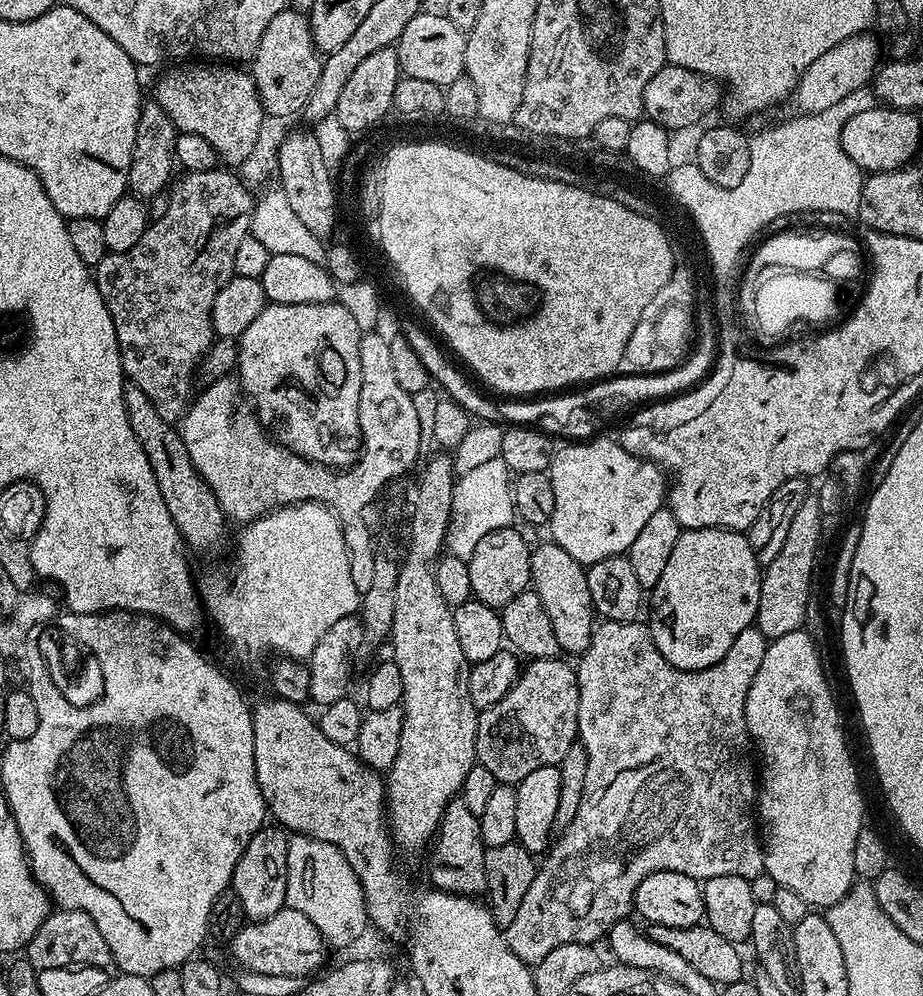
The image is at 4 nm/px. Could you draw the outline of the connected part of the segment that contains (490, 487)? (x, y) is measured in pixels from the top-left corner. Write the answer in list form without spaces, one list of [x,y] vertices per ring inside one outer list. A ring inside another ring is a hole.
[[[499,458],[486,462],[483,466],[474,466],[474,470],[459,475],[452,495],[450,522],[444,535],[447,555],[466,562],[470,554],[474,554],[479,540],[486,538],[486,534],[513,527],[512,482],[513,477],[506,462]]]

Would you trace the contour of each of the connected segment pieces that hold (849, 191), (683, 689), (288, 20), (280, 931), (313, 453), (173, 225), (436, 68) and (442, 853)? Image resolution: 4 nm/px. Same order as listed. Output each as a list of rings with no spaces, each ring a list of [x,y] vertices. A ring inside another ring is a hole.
[[[861,90],[842,98],[842,102],[828,110],[796,114],[785,124],[776,124],[753,135],[750,170],[746,170],[746,178],[733,188],[714,186],[710,178],[699,174],[691,174],[685,180],[667,181],[673,198],[688,208],[704,239],[710,276],[720,276],[720,268],[741,269],[740,255],[744,247],[779,216],[788,216],[791,212],[837,212],[840,216],[855,217],[859,213],[865,177],[846,150],[842,150],[840,135],[842,126],[854,114],[872,107],[873,93]]]
[[[604,620],[593,627],[590,646],[579,657],[580,664],[575,665],[578,678],[578,736],[589,756],[585,789],[582,791],[578,814],[568,828],[559,833],[560,841],[558,836],[550,851],[543,857],[544,864],[542,860],[537,867],[534,882],[530,882],[530,890],[526,890],[526,898],[522,898],[518,914],[514,914],[514,922],[510,922],[506,929],[510,950],[514,950],[514,954],[518,954],[518,958],[522,958],[524,964],[529,966],[540,964],[542,958],[546,958],[546,954],[554,950],[554,946],[595,945],[596,940],[603,941],[611,928],[625,919],[629,915],[628,911],[630,913],[633,911],[638,886],[642,878],[650,874],[677,872],[703,882],[710,878],[722,878],[722,874],[738,874],[752,881],[755,876],[764,872],[764,845],[758,831],[758,768],[757,765],[752,765],[754,748],[750,743],[746,726],[746,694],[750,694],[750,682],[754,682],[754,674],[758,674],[762,658],[766,658],[769,643],[770,641],[754,626],[747,628],[742,630],[742,634],[738,634],[738,638],[734,638],[734,646],[726,650],[726,654],[717,664],[704,668],[701,672],[687,672],[670,666],[670,662],[662,658],[658,646],[654,646],[654,638],[647,623],[636,620],[630,622]]]
[[[289,10],[275,16],[262,34],[258,50],[250,58],[250,73],[263,111],[269,116],[289,118],[295,117],[295,112],[296,115],[303,113],[314,82],[318,82],[321,63],[322,56],[308,27],[307,15],[300,10]]]
[[[285,906],[270,918],[259,922],[245,923],[239,934],[230,942],[232,956],[240,963],[241,969],[258,970],[258,974],[309,977],[325,967],[324,955],[329,945],[323,934],[298,910]]]
[[[337,302],[327,304],[269,304],[265,303],[262,314],[246,326],[246,330],[238,338],[236,349],[235,371],[238,373],[241,389],[250,401],[257,420],[276,443],[286,446],[294,454],[304,456],[307,460],[313,460],[315,464],[321,464],[327,468],[348,468],[356,462],[360,454],[362,441],[360,438],[360,419],[358,418],[358,402],[362,390],[362,362],[360,361],[360,337],[362,331],[354,320],[353,315]]]
[[[217,166],[205,172],[184,172],[181,177],[180,181],[177,179],[171,185],[170,191],[167,193],[167,196],[169,195],[168,205],[165,206],[164,213],[157,220],[155,217],[149,223],[147,230],[142,234],[142,238],[138,238],[138,242],[134,242],[134,246],[130,246],[130,250],[109,252],[108,255],[102,258],[102,262],[98,262],[94,266],[96,285],[106,302],[106,310],[110,310],[110,318],[114,322],[114,330],[116,331],[120,354],[124,362],[125,377],[139,390],[142,390],[142,393],[146,394],[148,399],[152,400],[154,408],[158,410],[158,414],[169,422],[183,421],[184,414],[188,410],[190,397],[193,395],[192,375],[194,377],[197,375],[200,361],[204,359],[204,355],[212,348],[214,339],[212,331],[214,298],[218,298],[218,290],[222,290],[222,286],[226,286],[226,282],[232,279],[234,275],[234,254],[238,250],[238,245],[242,243],[242,229],[249,223],[249,217],[252,215],[254,207],[253,189],[235,171],[225,170],[223,167]]]
[[[421,10],[414,18],[410,18],[406,30],[402,30],[402,38],[398,38],[394,47],[403,75],[434,82],[439,88],[445,89],[450,82],[464,75],[466,34],[458,30],[448,16],[436,12]]]
[[[457,798],[449,802],[440,819],[440,828],[434,838],[428,864],[430,880],[439,891],[456,895],[481,895],[485,890],[485,850],[487,845],[481,836],[479,816],[468,808],[468,801]]]

